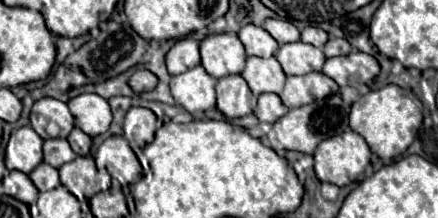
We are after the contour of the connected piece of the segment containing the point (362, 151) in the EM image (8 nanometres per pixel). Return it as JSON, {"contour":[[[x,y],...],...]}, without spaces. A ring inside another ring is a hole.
{"contour":[[[346,130],[320,142],[314,152],[314,162],[320,182],[348,186],[370,164],[370,148],[360,134]]]}

